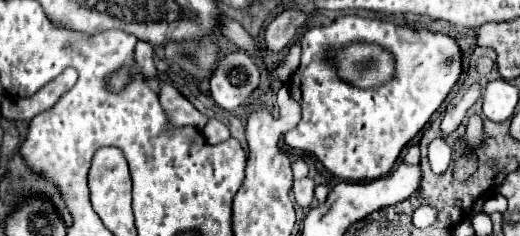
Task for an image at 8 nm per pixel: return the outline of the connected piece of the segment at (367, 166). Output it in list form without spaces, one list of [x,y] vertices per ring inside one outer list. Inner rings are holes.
[[[338,16],[330,26],[309,29],[300,46],[302,62],[288,86],[292,98],[302,106],[302,120],[294,130],[286,132],[286,144],[312,152],[334,176],[352,182],[370,182],[386,176],[402,148],[428,124],[462,74],[462,50],[452,36],[382,24],[382,20],[362,20],[362,16]],[[356,42],[378,44],[392,52],[396,64],[392,82],[360,90],[342,80],[336,68],[326,66],[326,76],[322,76],[322,64],[330,64],[328,52]],[[448,66],[460,68],[446,70]]]

